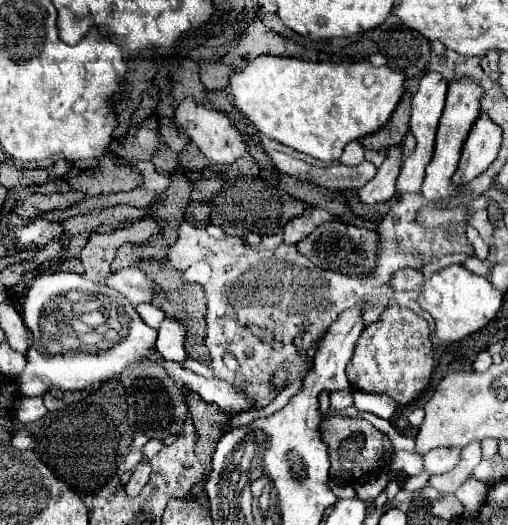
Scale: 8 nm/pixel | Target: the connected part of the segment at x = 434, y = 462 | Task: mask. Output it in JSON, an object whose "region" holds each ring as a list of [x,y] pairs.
{"region":[[[432,449],[428,451],[422,459],[424,459],[424,469],[430,473],[430,475],[438,475],[438,473],[444,473],[444,471],[450,471],[456,463],[458,463],[458,457],[460,457],[460,449]]]}

